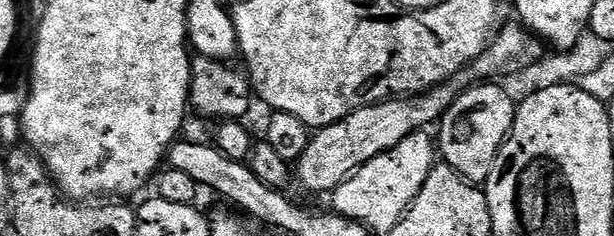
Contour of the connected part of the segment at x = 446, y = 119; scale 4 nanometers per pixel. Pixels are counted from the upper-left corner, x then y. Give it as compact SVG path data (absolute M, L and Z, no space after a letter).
M479 82L455 97L453 106L437 125L437 152L442 163L451 167L468 184L486 185L489 170L506 142L515 121L516 101L495 82Z

